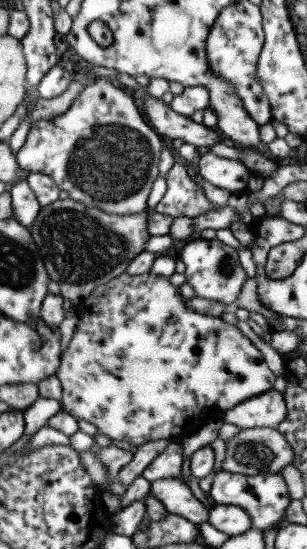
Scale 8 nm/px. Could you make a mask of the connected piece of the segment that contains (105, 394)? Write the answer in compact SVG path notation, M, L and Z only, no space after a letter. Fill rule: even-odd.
M150 272L136 276L120 273L108 282L96 286L75 308L77 309L78 322L72 332L72 338L68 340L68 348L61 354L58 369L56 369L56 377L60 380L60 387L62 387L59 405L68 415L72 415L76 420L82 419L85 422L90 422L100 434L108 438L124 440L136 447L148 440L168 440L169 438L188 440L190 434L194 433L206 419L221 416L226 409L272 389L272 384L276 380L277 376L266 367L260 351L240 333L235 325L228 324L219 317L206 316L206 314L190 310L190 306L186 306L186 300L178 294L178 287L173 286L168 277L154 276ZM168 318L176 318L176 320L174 323L170 323Z

